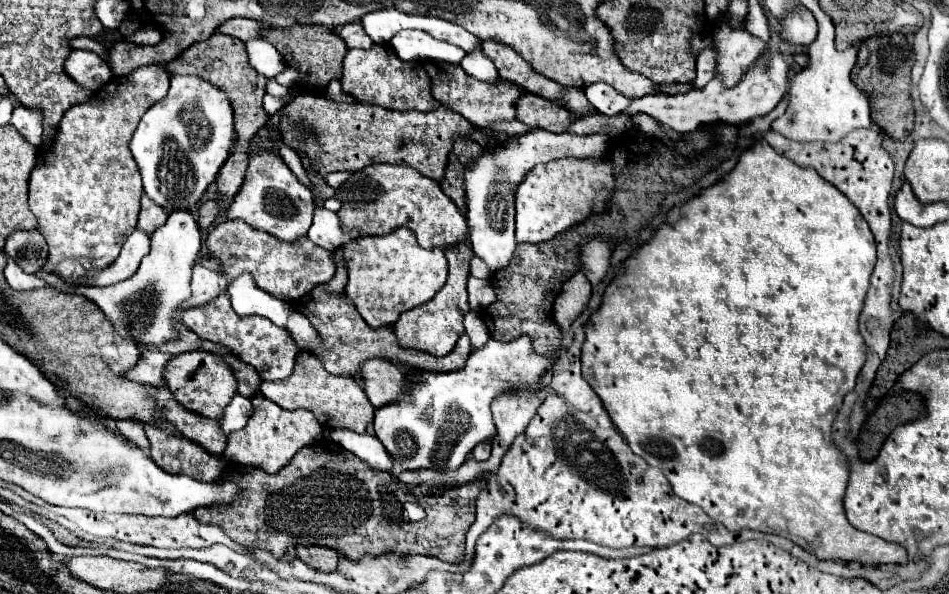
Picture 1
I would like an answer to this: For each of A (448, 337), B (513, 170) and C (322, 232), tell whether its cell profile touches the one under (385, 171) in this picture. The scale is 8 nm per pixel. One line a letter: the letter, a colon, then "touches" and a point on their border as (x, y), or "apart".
A: touches (455, 243)
B: touches (467, 226)
C: touches (341, 225)

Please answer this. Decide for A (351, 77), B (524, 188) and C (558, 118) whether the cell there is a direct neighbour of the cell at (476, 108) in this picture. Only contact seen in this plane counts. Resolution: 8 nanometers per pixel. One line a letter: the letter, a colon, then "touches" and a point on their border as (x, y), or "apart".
A: touches (431, 84)
B: apart
C: touches (515, 106)

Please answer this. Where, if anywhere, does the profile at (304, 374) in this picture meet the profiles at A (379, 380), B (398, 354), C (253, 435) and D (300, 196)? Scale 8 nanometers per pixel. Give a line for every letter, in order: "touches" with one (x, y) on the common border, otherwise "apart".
A: touches (366, 395)
B: touches (333, 373)
C: touches (292, 410)
D: apart

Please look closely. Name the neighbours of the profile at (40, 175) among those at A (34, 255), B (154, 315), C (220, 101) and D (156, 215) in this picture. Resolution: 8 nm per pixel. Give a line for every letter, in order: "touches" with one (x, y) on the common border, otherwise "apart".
A: touches (45, 241)
B: touches (60, 277)
C: touches (134, 132)
D: touches (138, 212)

